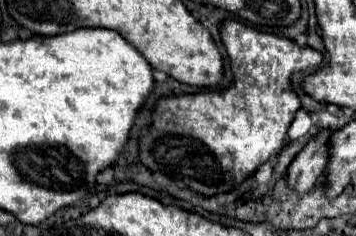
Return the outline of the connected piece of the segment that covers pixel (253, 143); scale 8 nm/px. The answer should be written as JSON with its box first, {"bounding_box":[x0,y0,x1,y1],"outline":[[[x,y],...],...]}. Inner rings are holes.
{"bounding_box":[139,19,323,195],"outline":[[[237,19],[223,23],[221,39],[233,65],[235,87],[161,99],[155,123],[141,133],[139,145],[143,165],[183,181],[201,195],[231,191],[285,149],[289,127],[301,109],[301,99],[291,87],[291,75],[323,61],[323,55],[311,47],[299,47],[285,37],[265,35]]]}

